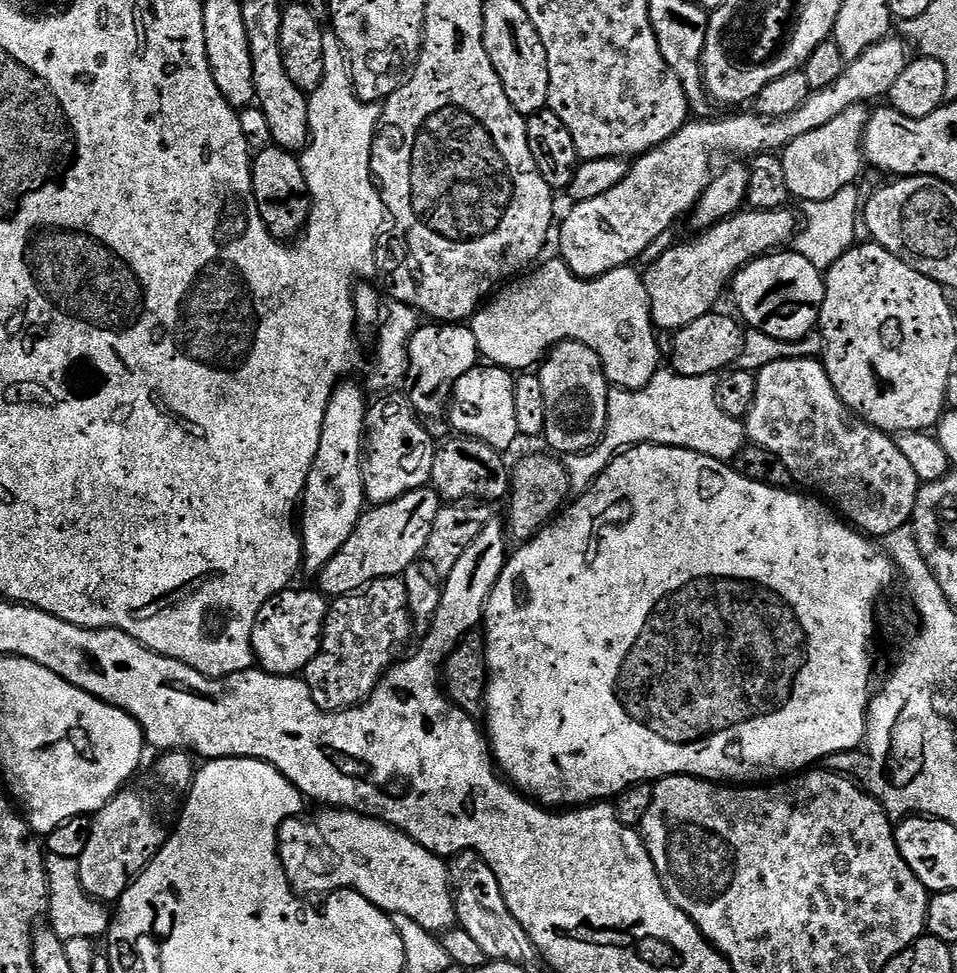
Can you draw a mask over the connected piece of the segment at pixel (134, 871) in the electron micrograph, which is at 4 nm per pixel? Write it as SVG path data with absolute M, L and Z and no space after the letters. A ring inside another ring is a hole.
M121 790L91 817L90 842L80 855L80 877L86 894L101 902L119 901L120 895L148 867L164 846L166 831L152 808L136 792Z

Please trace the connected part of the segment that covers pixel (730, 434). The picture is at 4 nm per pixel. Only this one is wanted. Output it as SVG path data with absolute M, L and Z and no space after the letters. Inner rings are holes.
M664 366L644 388L631 392L613 387L608 393L606 430L599 444L588 452L573 452L563 457L572 492L585 492L604 473L613 456L638 444L665 444L694 450L715 460L735 461L746 446L746 428L718 406L716 382L716 376L683 376Z

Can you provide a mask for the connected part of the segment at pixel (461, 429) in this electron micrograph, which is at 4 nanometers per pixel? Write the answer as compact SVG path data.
M477 366L468 372L461 372L458 382L452 387L450 411L446 416L450 428L452 424L451 431L486 442L486 446L498 453L507 453L507 448L520 436L514 411L515 385L516 376L507 368Z

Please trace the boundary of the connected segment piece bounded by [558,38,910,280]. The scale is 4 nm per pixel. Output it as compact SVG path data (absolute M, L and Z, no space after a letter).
M889 38L878 42L845 67L842 78L834 86L826 86L817 92L809 91L806 102L788 116L765 118L752 116L728 116L725 120L696 118L684 124L657 148L644 153L629 167L626 178L614 190L606 190L599 198L590 198L573 203L564 225L559 225L559 259L569 270L583 280L610 270L629 267L679 216L693 211L712 181L714 167L712 156L725 152L728 158L755 157L757 154L772 154L787 148L794 138L834 122L838 114L850 110L850 106L871 105L871 100L887 97L890 86L906 70L910 48L903 39Z

